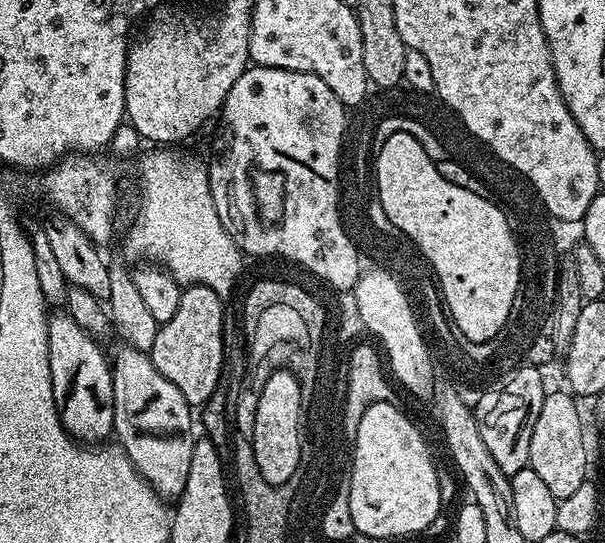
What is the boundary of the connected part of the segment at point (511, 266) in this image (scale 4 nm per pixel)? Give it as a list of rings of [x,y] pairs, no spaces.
[[[397,137],[395,142],[385,146],[380,161],[379,190],[386,198],[392,215],[400,224],[407,225],[409,235],[414,235],[417,243],[422,243],[428,252],[428,259],[433,259],[433,264],[441,271],[441,280],[449,294],[449,307],[454,307],[457,323],[462,323],[463,330],[472,333],[477,339],[493,335],[493,331],[497,331],[497,327],[501,327],[501,322],[505,320],[505,311],[509,311],[513,283],[517,283],[517,255],[521,252],[507,217],[492,199],[477,196],[451,179],[441,179],[441,175],[429,167],[429,159],[425,159],[421,147],[417,147],[413,139]]]

